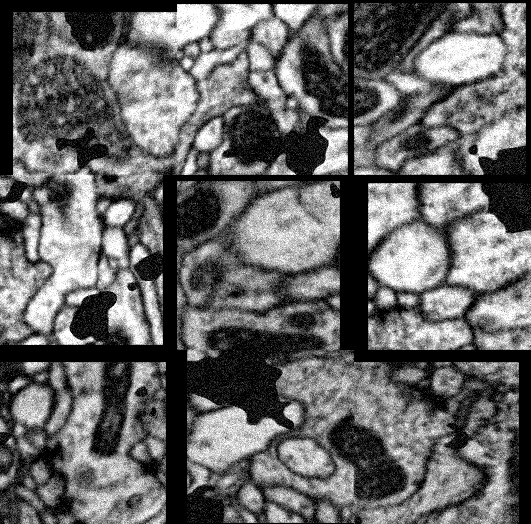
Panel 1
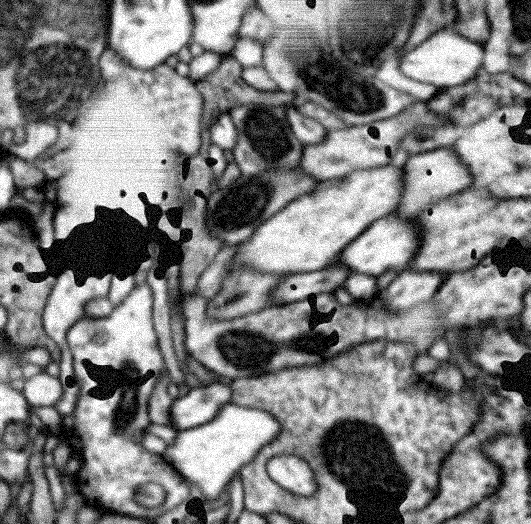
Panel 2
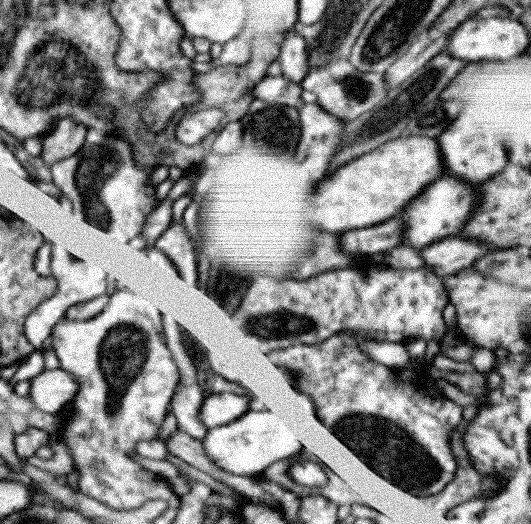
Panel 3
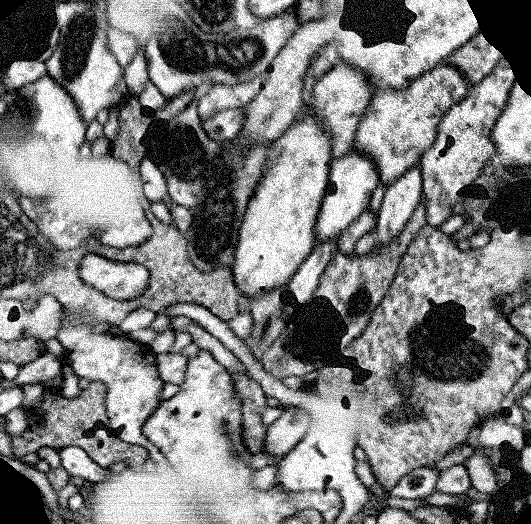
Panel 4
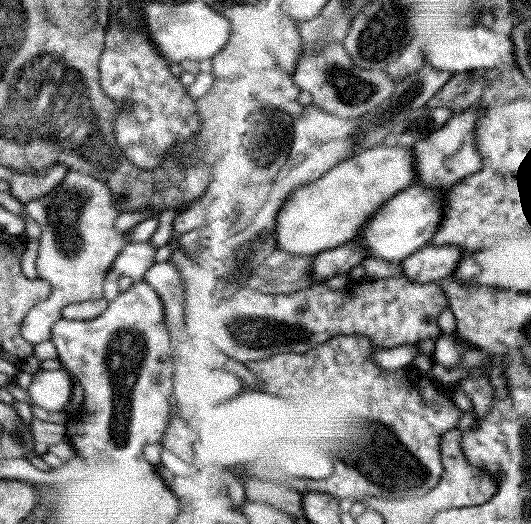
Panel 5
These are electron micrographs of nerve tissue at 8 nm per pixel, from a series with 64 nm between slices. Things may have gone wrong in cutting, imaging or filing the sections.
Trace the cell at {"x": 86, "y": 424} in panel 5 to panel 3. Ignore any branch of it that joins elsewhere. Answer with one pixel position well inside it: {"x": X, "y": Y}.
{"x": 126, "y": 372}

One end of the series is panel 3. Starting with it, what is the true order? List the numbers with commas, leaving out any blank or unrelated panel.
3, 5, 1, 2, 4

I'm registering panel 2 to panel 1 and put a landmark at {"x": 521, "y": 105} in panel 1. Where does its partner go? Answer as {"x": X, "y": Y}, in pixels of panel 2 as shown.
{"x": 516, "y": 104}

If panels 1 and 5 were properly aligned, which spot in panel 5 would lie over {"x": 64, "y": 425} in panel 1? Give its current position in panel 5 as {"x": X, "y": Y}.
{"x": 77, "y": 411}

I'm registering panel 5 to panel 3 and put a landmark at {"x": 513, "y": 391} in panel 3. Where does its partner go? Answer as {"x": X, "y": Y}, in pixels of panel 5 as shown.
{"x": 510, "y": 394}

